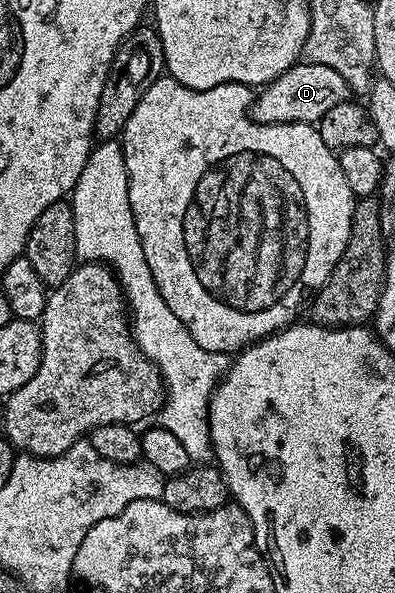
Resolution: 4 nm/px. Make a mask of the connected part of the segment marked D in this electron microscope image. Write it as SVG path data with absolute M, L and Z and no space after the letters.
M314 61L292 65L290 69L283 71L283 75L270 81L258 93L261 94L254 101L252 98L251 101L251 116L261 125L290 125L296 121L304 125L317 123L320 122L323 115L327 115L327 111L331 111L331 107L348 101L351 97L349 84L343 79L343 75L339 75L339 71L335 71L331 67L323 67Z

